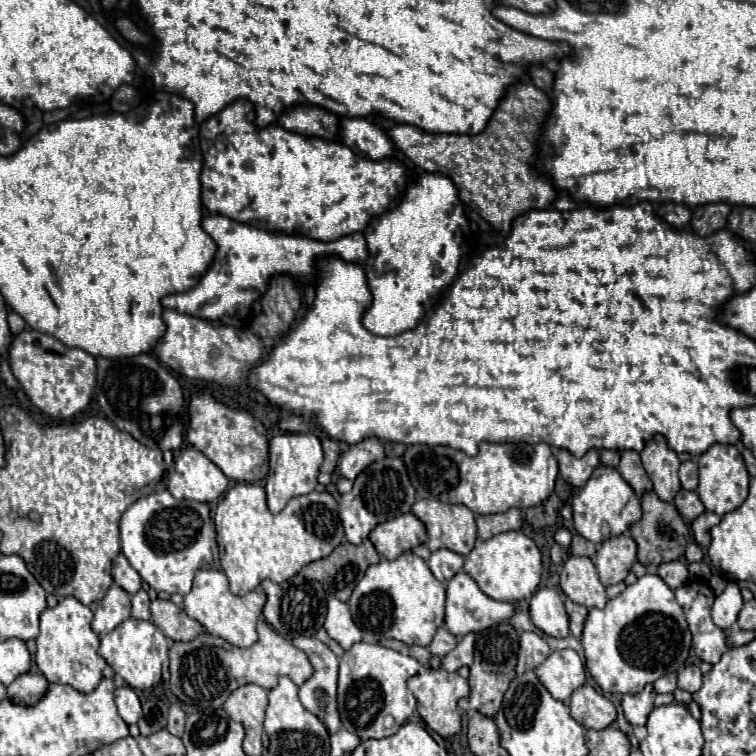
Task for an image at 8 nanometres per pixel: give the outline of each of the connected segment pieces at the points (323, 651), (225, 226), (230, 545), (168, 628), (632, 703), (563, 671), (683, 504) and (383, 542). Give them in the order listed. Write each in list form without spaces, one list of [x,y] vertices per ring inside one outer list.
[[[297,637],[293,639],[293,643],[309,655],[315,669],[313,677],[305,681],[299,689],[301,705],[307,711],[313,711],[313,715],[317,715],[327,725],[329,733],[335,733],[341,727],[341,721],[337,715],[339,659],[317,637]]]
[[[225,215],[205,217],[203,229],[217,243],[217,253],[209,271],[193,289],[185,293],[165,295],[161,299],[161,305],[165,309],[175,309],[179,313],[187,313],[199,319],[221,321],[223,325],[231,327],[247,327],[251,303],[265,293],[271,275],[289,273],[301,283],[305,283],[313,281],[313,255],[321,255],[321,251],[337,251],[337,255],[341,255],[341,259],[349,263],[365,263],[369,253],[363,233],[353,233],[331,243],[321,243],[309,237],[279,235],[265,229],[257,229],[245,223],[237,223]]]
[[[257,483],[233,485],[218,504],[214,525],[219,543],[221,567],[233,595],[245,595],[263,579],[283,583],[307,563],[327,557],[343,539],[343,525],[337,515],[337,501],[331,493],[309,493],[293,497],[277,515],[269,513],[265,489]]]
[[[155,599],[151,603],[153,623],[173,641],[193,641],[201,631],[203,625],[191,619],[181,607],[173,605],[171,601]]]
[[[645,685],[643,691],[635,695],[623,695],[621,707],[625,713],[625,719],[631,725],[645,725],[645,719],[649,717],[649,711],[653,711],[653,701],[655,701],[655,689],[653,685]]]
[[[573,649],[553,651],[535,669],[535,675],[545,689],[563,703],[567,703],[571,693],[585,683],[585,667]]]
[[[681,489],[681,491],[677,493],[677,497],[675,497],[673,503],[675,503],[677,511],[679,511],[687,521],[697,519],[697,517],[705,511],[705,507],[703,507],[703,503],[701,503],[701,499],[699,499],[699,495],[697,495],[695,491],[685,491],[685,489]]]
[[[413,513],[399,515],[391,521],[379,523],[369,533],[371,543],[379,551],[379,555],[387,559],[397,559],[403,551],[409,551],[427,541],[427,531],[423,521],[419,521]]]

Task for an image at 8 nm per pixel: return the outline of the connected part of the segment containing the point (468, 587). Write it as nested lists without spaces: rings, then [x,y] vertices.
[[[459,571],[453,579],[449,579],[447,583],[447,603],[445,603],[445,627],[457,635],[463,637],[467,633],[473,631],[483,631],[485,627],[493,627],[499,621],[505,621],[513,615],[515,605],[513,603],[503,603],[503,601],[495,601],[491,597],[487,597],[479,585],[465,573]]]

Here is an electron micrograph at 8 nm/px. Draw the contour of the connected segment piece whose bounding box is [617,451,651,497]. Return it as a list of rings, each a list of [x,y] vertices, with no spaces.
[[[621,451],[621,463],[619,463],[617,471],[637,491],[639,497],[651,489],[651,481],[641,465],[641,457],[637,451]]]

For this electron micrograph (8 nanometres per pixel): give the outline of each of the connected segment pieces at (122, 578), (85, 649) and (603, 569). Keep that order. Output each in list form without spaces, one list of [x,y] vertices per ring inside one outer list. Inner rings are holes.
[[[123,553],[117,555],[117,559],[113,561],[113,581],[125,589],[129,595],[137,593],[141,589],[141,577],[139,573],[129,565],[129,561],[125,559]]]
[[[65,597],[53,609],[45,609],[39,617],[41,633],[37,637],[35,663],[49,683],[65,683],[81,693],[91,693],[103,679],[105,659],[99,657],[99,637],[91,629],[93,611],[75,597]]]
[[[617,535],[611,539],[605,539],[597,547],[597,555],[593,557],[593,563],[597,567],[599,579],[605,587],[621,583],[631,565],[637,561],[637,543],[631,535]]]

